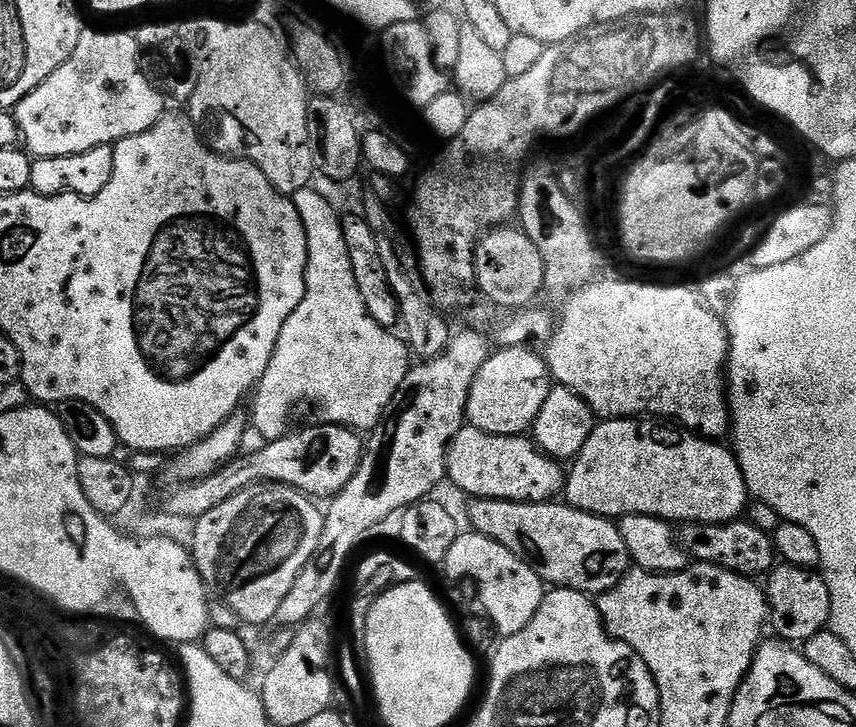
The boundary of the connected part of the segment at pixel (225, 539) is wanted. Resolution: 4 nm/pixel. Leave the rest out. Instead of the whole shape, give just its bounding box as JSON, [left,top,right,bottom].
[190,482,324,625]

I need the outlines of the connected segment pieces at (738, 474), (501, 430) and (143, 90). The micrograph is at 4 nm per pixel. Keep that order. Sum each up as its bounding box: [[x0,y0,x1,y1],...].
[[566,420,750,524],[467,348,554,437],[14,31,166,157]]

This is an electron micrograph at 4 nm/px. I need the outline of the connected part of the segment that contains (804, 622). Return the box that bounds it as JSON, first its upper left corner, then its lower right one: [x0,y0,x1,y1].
[766,563,832,646]

